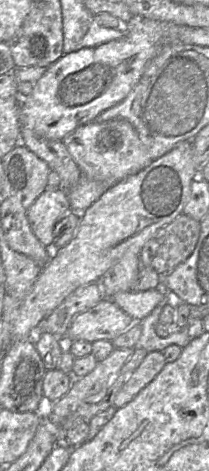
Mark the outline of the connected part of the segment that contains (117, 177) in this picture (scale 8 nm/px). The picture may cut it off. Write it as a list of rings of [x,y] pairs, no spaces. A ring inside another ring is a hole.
[[[124,119],[83,124],[65,136],[62,141],[83,176],[111,186],[138,173],[153,162],[134,127]]]

